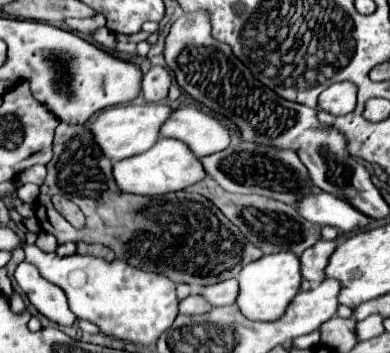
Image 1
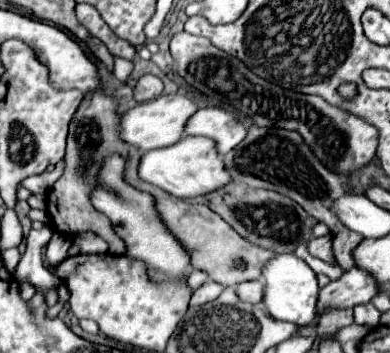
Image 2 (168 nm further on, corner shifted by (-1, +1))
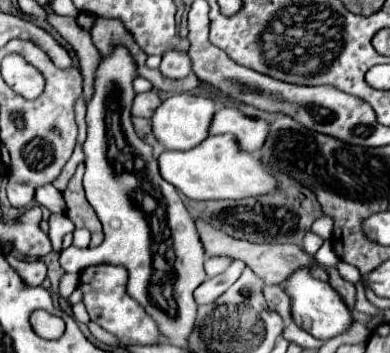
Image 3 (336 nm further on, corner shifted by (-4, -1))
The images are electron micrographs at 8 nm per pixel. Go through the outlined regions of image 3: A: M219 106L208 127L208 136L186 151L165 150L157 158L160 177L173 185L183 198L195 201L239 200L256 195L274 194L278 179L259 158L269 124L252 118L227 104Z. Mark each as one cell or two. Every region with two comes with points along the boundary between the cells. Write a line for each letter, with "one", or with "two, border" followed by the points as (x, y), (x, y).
A: two, border (208, 135), (227, 133), (245, 151), (249, 152), (257, 148), (260, 149)

